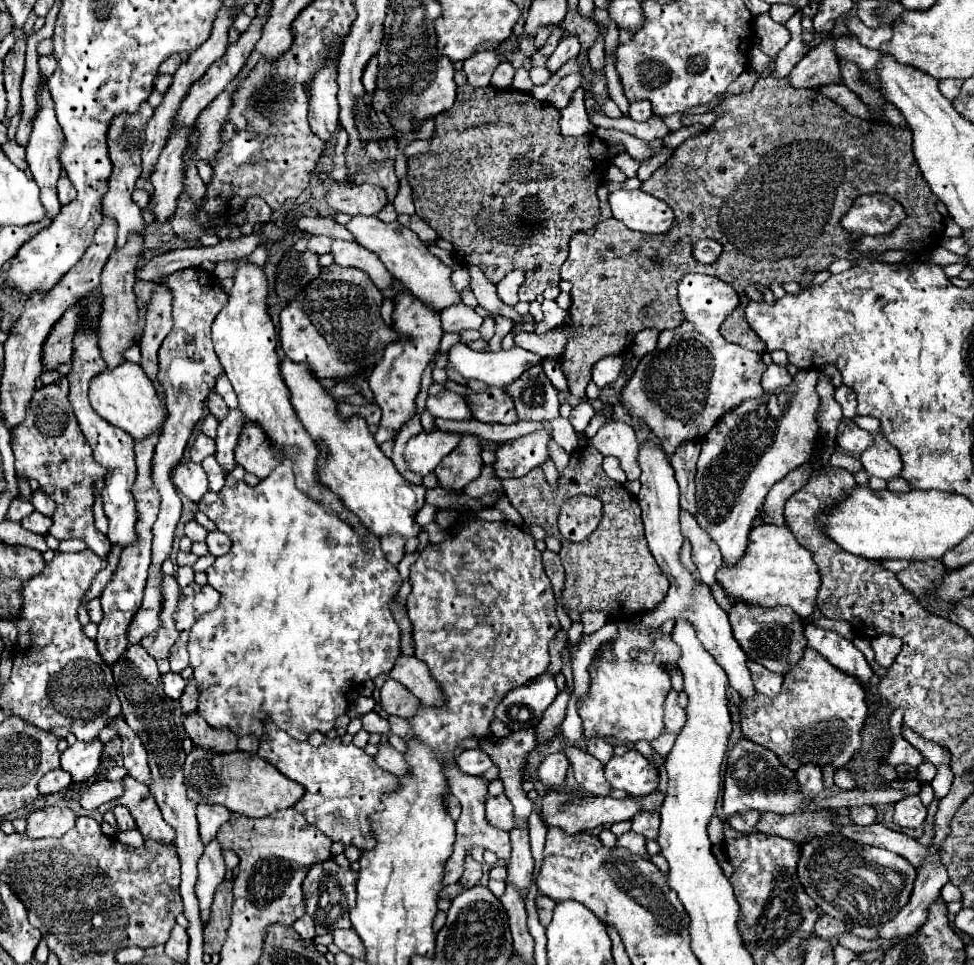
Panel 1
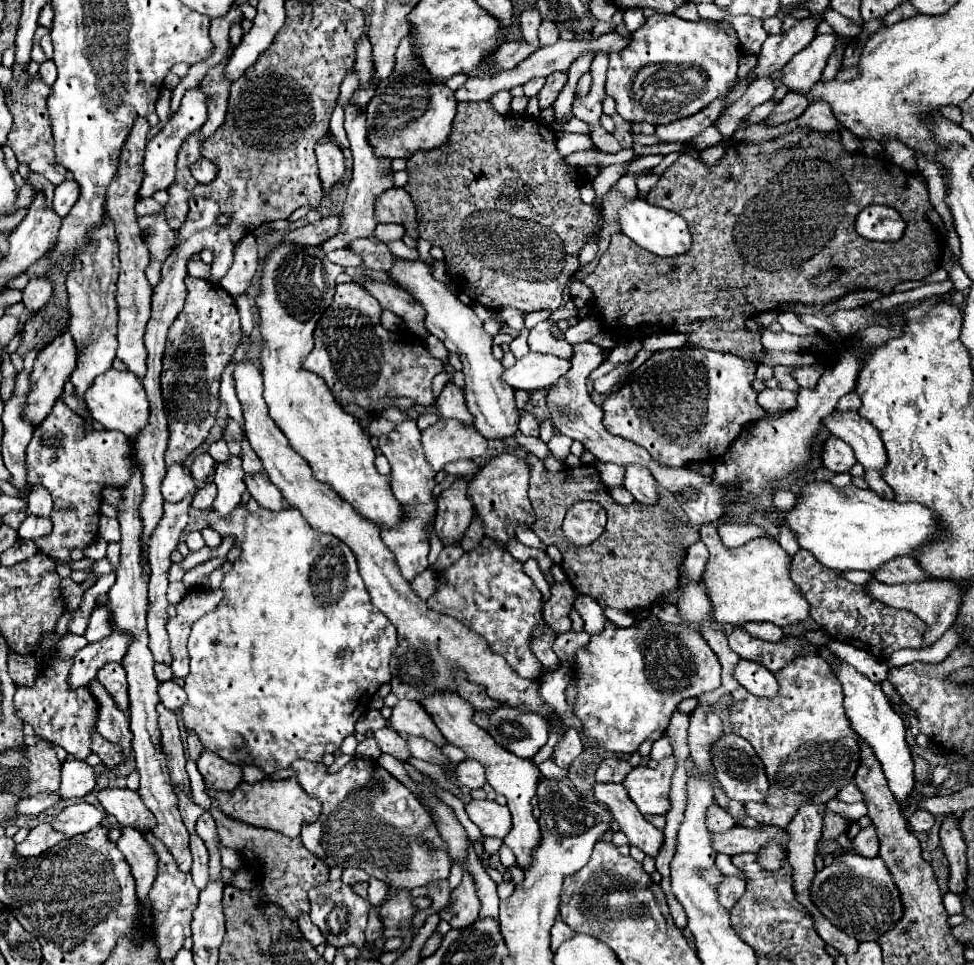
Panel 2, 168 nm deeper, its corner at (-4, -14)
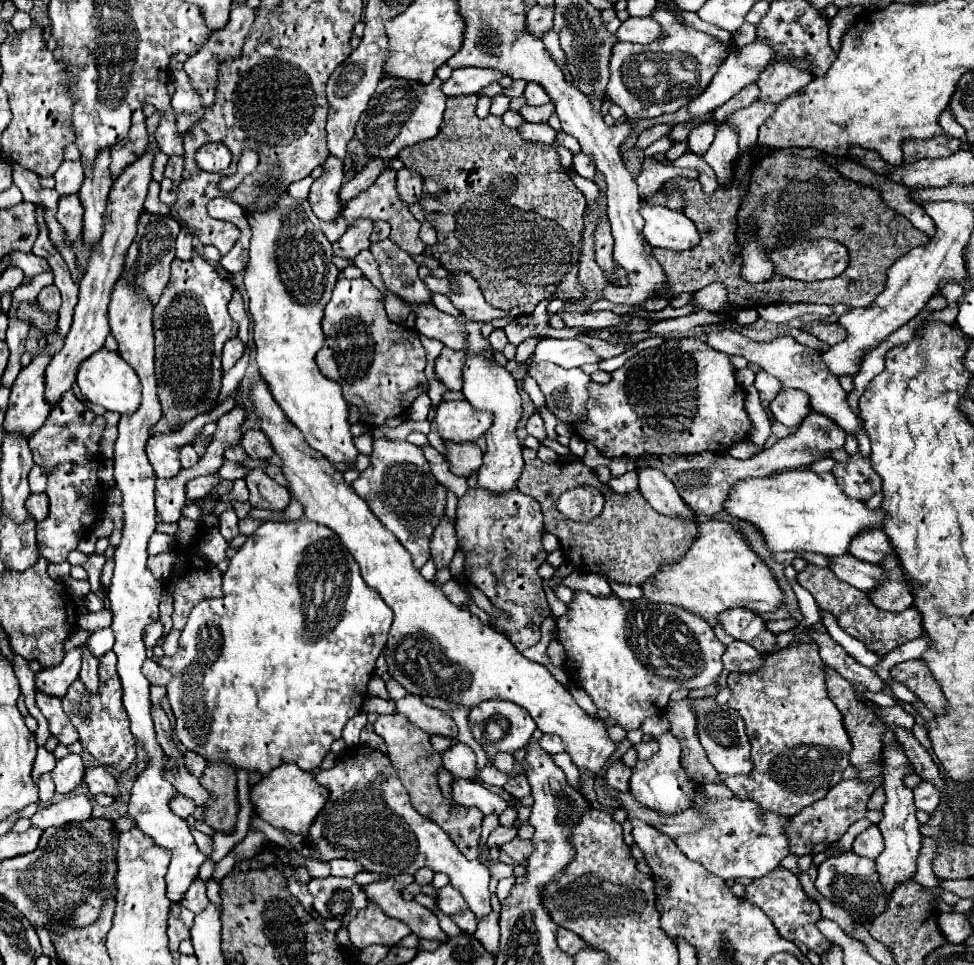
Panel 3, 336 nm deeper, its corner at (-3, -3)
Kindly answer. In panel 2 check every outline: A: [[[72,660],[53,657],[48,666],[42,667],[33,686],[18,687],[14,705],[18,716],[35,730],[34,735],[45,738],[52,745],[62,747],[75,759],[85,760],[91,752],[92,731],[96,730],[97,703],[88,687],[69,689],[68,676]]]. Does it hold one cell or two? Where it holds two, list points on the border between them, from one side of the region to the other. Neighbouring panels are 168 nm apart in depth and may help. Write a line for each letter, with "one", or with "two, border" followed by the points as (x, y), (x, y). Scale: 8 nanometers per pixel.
A: one

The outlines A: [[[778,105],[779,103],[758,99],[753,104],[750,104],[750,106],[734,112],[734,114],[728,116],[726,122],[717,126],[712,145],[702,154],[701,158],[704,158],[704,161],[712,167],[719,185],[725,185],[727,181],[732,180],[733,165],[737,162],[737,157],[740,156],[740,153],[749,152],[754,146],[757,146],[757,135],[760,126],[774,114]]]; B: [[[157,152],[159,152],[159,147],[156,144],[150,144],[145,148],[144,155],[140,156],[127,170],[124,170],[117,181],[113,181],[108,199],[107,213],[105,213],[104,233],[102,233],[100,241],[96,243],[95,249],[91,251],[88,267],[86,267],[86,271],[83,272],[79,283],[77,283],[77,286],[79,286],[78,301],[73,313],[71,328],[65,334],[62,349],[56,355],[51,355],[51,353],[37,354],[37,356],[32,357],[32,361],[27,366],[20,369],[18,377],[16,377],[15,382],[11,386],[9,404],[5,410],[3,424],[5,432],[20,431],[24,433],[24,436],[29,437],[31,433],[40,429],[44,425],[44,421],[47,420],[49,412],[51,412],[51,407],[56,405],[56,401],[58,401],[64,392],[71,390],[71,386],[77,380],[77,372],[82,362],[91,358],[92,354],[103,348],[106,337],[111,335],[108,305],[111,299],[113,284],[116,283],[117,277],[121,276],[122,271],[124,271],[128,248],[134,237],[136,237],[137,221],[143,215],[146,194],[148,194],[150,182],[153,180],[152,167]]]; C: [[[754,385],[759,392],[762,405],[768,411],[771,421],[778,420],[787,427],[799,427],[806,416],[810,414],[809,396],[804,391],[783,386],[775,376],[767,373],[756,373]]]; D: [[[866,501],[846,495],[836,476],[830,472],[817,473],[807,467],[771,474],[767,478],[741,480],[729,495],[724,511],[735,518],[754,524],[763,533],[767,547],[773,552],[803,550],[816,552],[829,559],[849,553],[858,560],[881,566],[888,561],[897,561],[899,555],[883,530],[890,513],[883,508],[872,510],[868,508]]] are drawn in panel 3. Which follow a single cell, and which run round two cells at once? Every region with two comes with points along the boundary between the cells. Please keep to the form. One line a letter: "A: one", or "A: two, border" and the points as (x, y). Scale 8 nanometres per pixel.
A: two, border (726, 122), (736, 130), (738, 148), (741, 152)
B: two, border (53, 355), (44, 371), (44, 392), (46, 399), (52, 405)
C: two, border (782, 385), (768, 404), (768, 409), (775, 419)
D: two, border (882, 529), (876, 527), (865, 530), (850, 545), (849, 552)

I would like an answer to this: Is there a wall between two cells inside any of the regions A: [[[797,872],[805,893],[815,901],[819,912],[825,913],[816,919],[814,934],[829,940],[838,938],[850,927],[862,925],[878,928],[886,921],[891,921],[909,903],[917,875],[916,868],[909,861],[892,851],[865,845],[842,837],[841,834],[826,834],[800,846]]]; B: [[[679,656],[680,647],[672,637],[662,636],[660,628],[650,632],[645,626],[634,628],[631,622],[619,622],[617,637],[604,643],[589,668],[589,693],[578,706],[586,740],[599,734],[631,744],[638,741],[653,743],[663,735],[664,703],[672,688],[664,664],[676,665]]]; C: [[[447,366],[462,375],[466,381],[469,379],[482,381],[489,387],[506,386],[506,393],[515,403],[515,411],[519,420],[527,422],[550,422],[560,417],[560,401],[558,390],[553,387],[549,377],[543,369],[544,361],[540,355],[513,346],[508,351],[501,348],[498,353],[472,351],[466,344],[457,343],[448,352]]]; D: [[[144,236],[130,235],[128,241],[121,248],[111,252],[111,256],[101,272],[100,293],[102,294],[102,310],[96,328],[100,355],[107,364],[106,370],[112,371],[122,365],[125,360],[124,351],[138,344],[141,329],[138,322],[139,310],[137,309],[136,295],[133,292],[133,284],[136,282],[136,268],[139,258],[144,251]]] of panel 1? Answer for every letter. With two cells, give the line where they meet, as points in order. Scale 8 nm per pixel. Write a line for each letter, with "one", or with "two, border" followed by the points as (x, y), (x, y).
A: two, border (825, 914), (840, 919), (848, 928)
B: one
C: two, border (542, 362), (527, 368), (517, 378), (505, 385)
D: one

